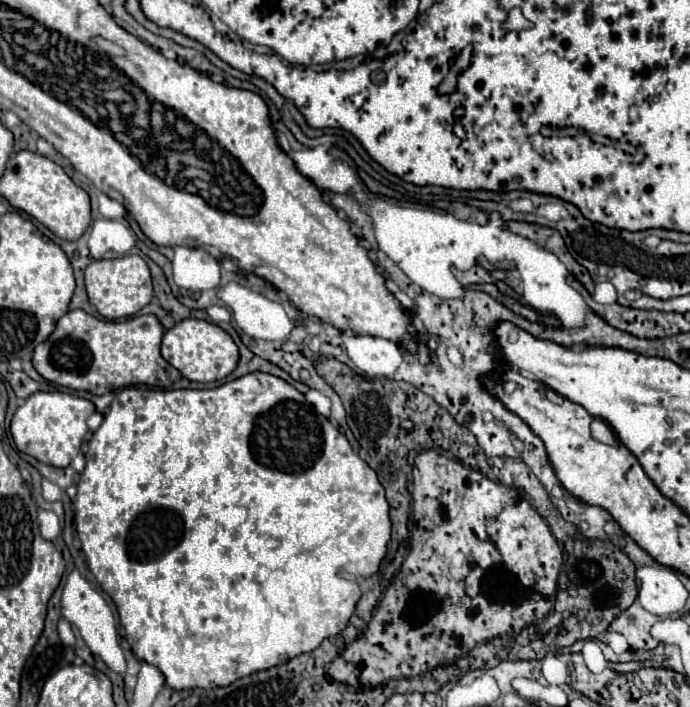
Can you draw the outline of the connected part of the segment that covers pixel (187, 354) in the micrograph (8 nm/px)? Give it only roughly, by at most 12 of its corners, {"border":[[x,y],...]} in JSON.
{"border":[[204,319],[166,331],[162,357],[186,379],[212,383],[240,359],[232,337]]}

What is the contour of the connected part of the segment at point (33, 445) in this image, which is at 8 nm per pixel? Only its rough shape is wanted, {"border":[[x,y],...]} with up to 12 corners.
{"border":[[34,393],[12,417],[20,451],[54,467],[80,453],[84,397]]}

